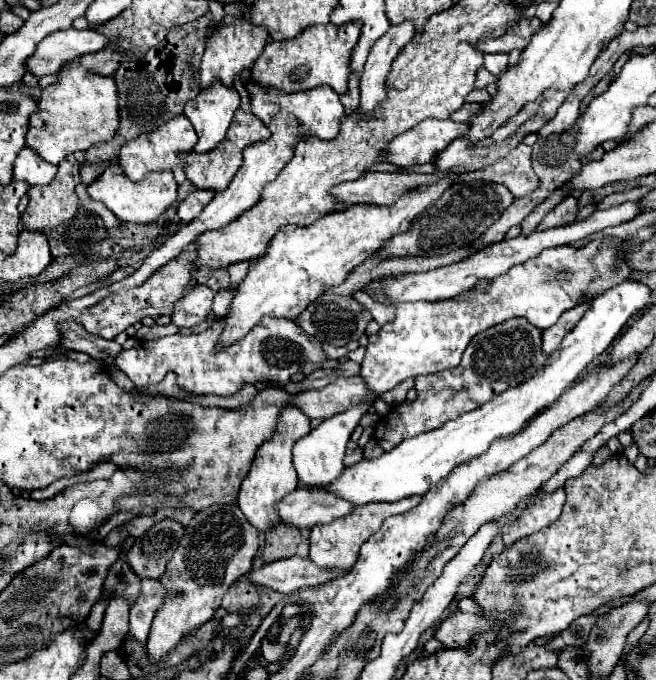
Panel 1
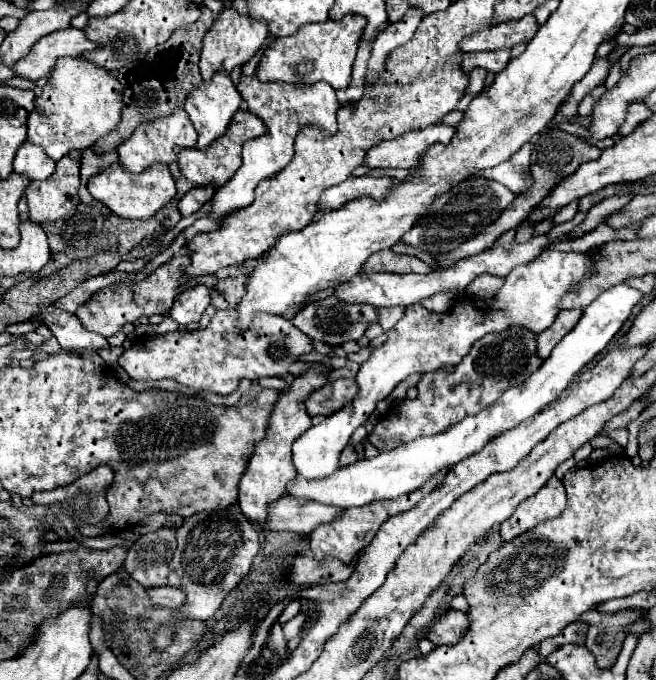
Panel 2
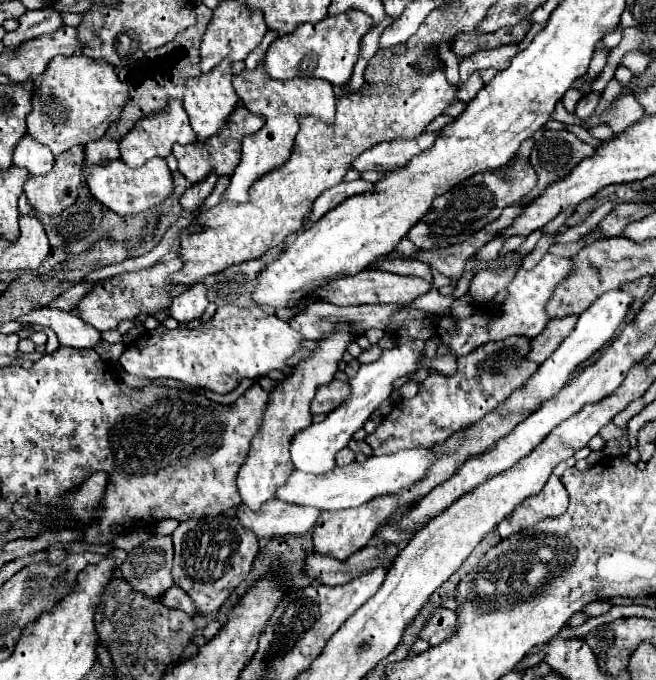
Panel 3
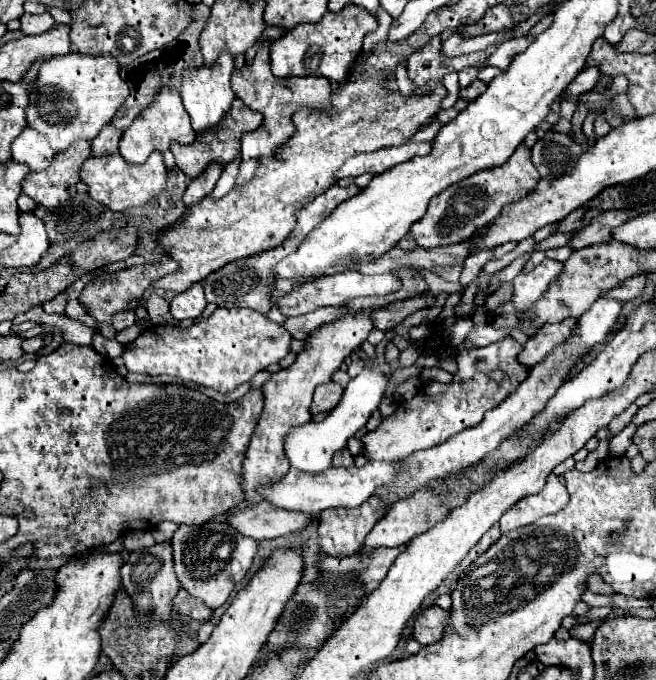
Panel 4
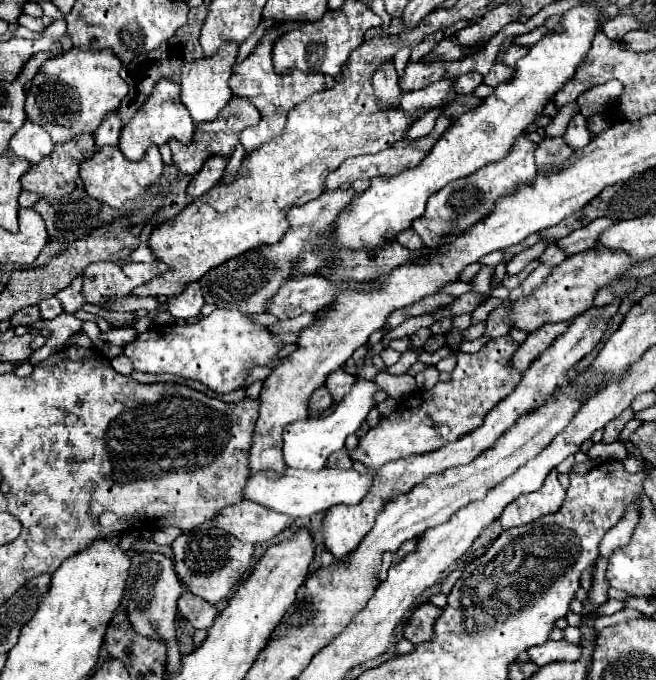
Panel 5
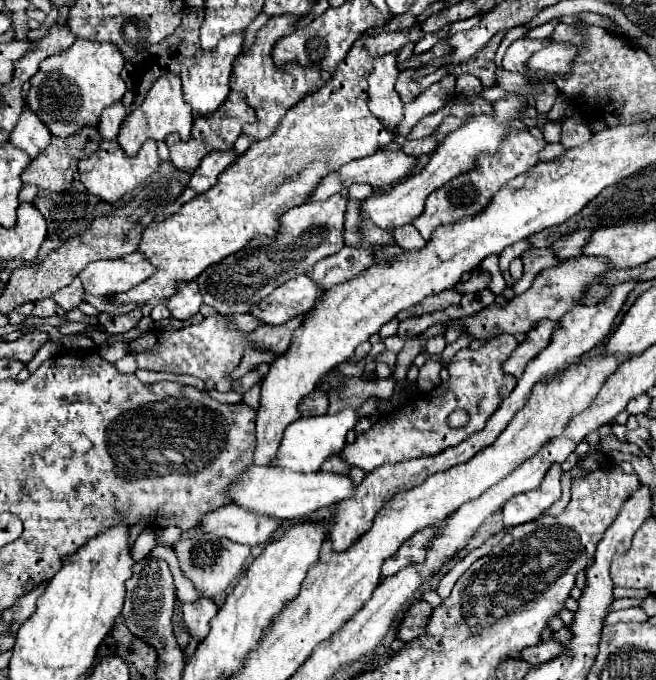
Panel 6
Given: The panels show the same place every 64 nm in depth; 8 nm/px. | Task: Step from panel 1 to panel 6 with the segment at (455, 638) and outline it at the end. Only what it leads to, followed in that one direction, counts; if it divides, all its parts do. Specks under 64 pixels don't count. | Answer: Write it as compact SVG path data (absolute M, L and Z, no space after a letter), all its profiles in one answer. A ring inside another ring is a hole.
M416 600L404 614L400 628L396 632L396 638L402 642L410 642L412 638L418 638L420 634L424 634L424 626L428 624L430 614L432 614L432 606L428 606L428 602L424 600Z

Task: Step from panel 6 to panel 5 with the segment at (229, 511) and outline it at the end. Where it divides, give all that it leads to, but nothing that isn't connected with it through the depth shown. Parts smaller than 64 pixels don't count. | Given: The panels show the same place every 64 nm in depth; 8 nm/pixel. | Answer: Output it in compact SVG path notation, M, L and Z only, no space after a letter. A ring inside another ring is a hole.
M242 500L222 508L214 520L214 526L232 534L234 538L240 538L240 542L258 544L278 536L292 524L292 520L294 518L288 518L286 514L276 514L264 506Z

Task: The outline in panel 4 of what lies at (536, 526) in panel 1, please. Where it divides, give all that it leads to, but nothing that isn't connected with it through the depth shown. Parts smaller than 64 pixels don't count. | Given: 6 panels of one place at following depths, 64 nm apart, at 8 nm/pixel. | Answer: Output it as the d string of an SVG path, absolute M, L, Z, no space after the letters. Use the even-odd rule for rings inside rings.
M550 474L542 492L538 492L536 496L522 498L520 502L516 502L516 506L512 506L512 510L504 512L504 516L500 518L500 530L508 532L514 528L532 524L540 516L556 514L566 504L568 504L566 486L560 484L554 474Z

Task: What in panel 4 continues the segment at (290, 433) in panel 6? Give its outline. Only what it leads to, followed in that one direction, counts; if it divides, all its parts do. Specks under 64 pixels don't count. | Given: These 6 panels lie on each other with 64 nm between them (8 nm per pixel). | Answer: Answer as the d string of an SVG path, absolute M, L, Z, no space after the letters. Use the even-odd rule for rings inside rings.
M364 368L356 378L350 380L350 384L344 390L342 400L322 422L310 420L304 426L294 426L284 438L284 452L286 452L290 466L302 472L322 472L330 468L334 452L346 448L348 438L354 436L362 426L366 426L370 414L378 408L386 386L388 386L388 378L382 370Z

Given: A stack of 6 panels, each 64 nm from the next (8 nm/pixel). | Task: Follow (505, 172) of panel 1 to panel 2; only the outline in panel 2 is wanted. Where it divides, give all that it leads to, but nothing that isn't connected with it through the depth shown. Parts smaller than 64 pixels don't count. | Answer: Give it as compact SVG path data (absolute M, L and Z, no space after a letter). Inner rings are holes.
M526 142L510 160L498 164L496 168L488 168L478 172L478 176L486 176L492 178L500 184L504 184L506 188L510 188L516 194L524 194L526 188L532 184L532 176L530 176L530 152L532 152L532 144Z

